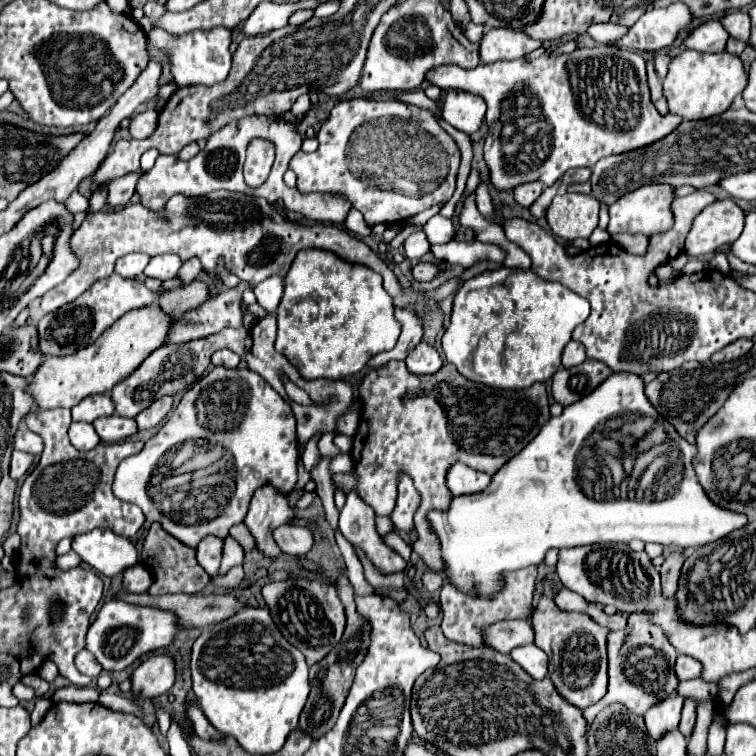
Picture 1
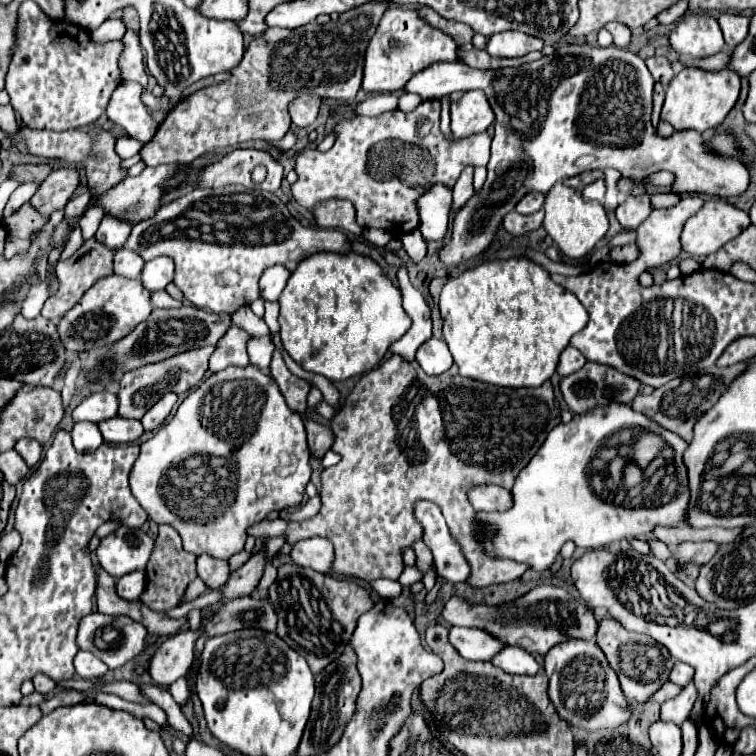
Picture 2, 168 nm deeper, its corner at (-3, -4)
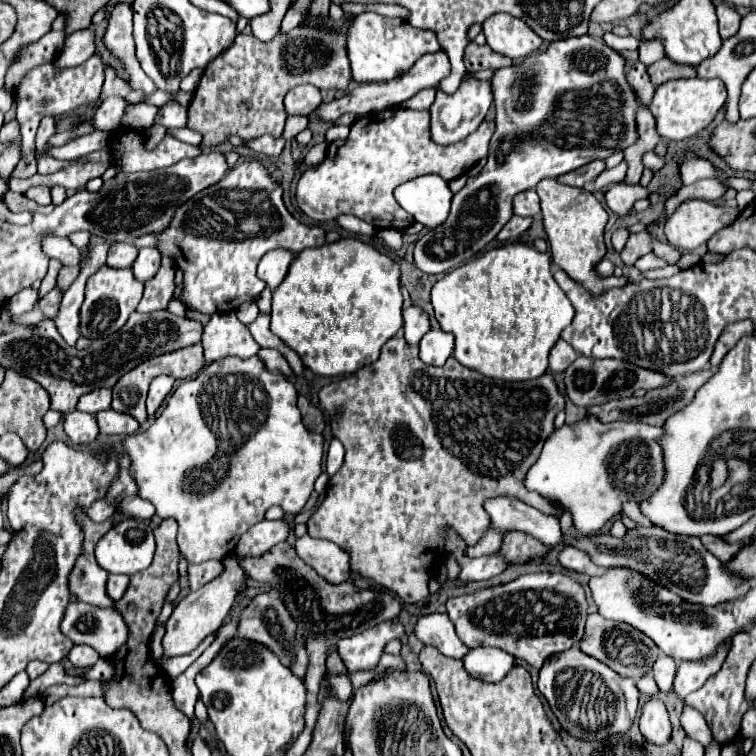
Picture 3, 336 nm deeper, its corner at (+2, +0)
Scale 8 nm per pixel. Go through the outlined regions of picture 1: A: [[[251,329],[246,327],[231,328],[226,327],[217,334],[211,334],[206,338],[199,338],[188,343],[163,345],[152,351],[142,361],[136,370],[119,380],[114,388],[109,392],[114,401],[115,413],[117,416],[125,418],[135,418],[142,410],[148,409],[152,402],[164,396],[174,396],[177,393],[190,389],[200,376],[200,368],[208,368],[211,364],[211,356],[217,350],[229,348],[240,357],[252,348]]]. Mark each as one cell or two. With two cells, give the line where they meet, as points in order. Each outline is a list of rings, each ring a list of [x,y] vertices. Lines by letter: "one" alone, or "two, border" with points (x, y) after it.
A: one

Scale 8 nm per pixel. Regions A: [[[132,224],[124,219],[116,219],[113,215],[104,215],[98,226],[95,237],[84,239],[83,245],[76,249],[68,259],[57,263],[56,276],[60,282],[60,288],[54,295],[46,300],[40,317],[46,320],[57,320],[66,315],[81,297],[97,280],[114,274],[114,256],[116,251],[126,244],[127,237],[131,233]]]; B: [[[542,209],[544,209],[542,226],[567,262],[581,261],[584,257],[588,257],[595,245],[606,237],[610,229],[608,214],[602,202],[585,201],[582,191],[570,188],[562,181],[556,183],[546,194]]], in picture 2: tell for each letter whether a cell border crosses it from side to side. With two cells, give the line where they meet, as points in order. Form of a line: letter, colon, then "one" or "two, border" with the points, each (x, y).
A: two, border (93, 237), (105, 244), (116, 250)
B: one

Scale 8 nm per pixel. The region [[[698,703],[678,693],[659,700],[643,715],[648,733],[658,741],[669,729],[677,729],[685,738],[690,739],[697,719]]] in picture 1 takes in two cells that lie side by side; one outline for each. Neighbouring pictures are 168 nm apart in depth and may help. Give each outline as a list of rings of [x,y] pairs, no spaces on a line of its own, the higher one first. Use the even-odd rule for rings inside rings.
[[[678,693],[667,696],[652,705],[643,715],[646,727],[654,740],[660,739],[669,729],[678,729],[685,698]]]
[[[685,698],[682,707],[681,719],[677,730],[679,730],[679,732],[681,732],[687,739],[690,739],[690,735],[692,734],[692,731],[694,731],[698,703],[699,702],[695,702],[695,700],[691,698]]]

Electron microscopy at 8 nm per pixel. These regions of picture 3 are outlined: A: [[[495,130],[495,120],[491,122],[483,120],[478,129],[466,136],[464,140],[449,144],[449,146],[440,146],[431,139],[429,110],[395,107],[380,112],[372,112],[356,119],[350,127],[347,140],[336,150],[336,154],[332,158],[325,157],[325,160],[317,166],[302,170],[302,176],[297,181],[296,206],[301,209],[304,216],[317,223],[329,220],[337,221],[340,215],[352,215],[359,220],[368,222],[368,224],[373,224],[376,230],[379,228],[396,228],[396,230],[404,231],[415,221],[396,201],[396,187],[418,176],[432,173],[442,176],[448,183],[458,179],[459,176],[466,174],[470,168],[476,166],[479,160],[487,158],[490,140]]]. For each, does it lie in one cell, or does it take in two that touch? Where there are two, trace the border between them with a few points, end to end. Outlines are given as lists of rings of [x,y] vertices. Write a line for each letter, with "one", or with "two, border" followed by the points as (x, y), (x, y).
A: one

